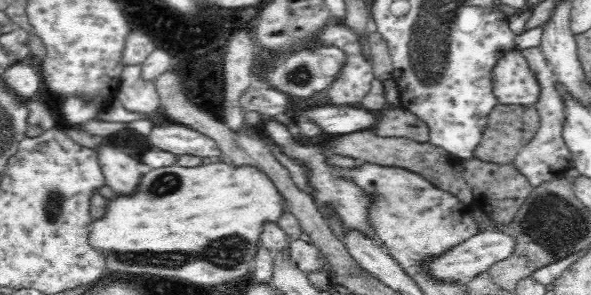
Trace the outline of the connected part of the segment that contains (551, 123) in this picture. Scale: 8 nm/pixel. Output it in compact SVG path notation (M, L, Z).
M541 46L526 48L521 52L527 58L530 69L535 73L541 87L539 100L535 103L535 108L540 114L540 123L538 133L534 134L532 143L522 147L522 151L518 153L512 164L533 186L537 186L546 181L554 180L556 177L563 177L572 167L571 152L562 138L564 102L562 102L562 95L560 95L557 85L556 74L549 65Z

